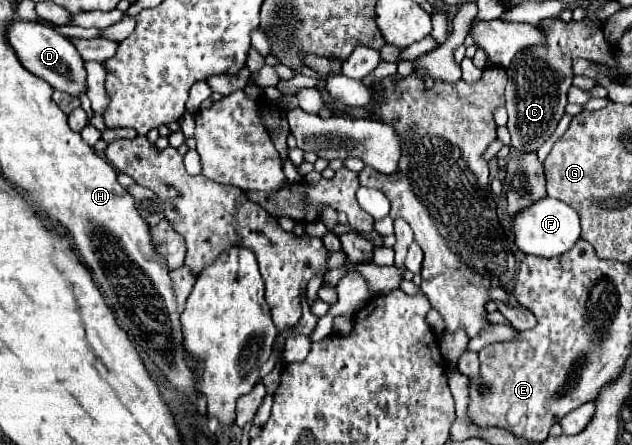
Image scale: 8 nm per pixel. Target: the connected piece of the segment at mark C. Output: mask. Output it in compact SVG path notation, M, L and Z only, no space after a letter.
M544 19L538 25L546 37L544 45L522 49L514 55L508 71L506 85L506 111L508 111L508 131L512 137L512 147L518 151L536 151L544 141L550 139L558 121L564 115L566 93L572 85L572 59L588 59L596 63L612 63L610 47L604 39L601 25L590 23L588 19L564 23L562 19Z

